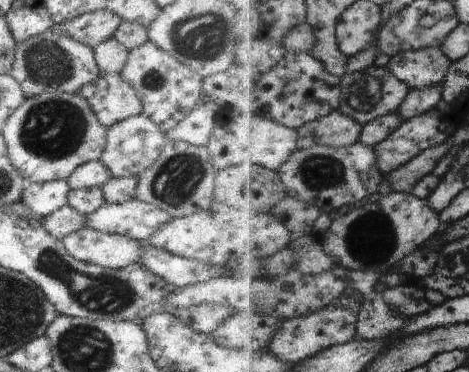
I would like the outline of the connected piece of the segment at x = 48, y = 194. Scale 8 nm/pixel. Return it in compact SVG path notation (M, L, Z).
M67 180L32 182L26 184L20 201L36 216L44 218L66 206L71 191Z

